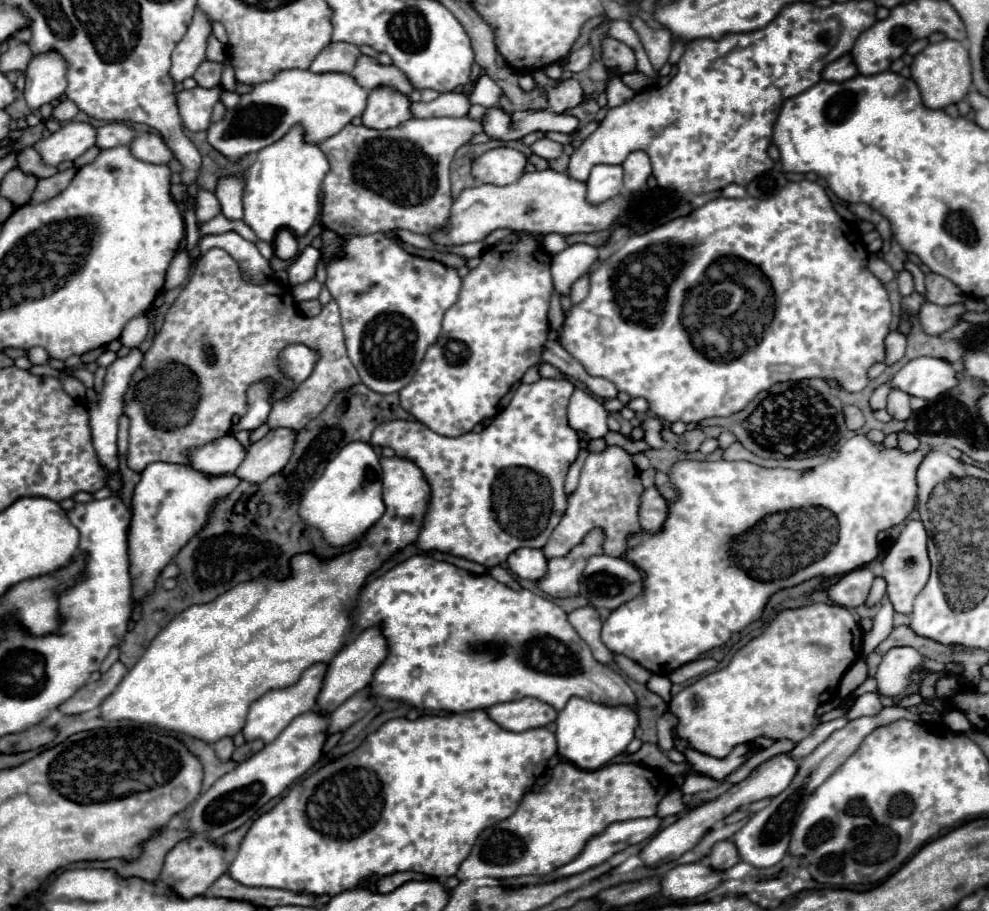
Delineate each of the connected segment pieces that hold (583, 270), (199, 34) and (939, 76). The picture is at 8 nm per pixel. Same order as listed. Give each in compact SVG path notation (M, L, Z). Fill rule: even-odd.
M573 244L553 256L551 276L557 294L569 294L571 284L585 276L593 264L599 260L599 250L589 244Z
M197 10L187 34L175 46L173 56L171 56L169 76L173 82L183 82L185 78L193 76L197 66L205 60L205 48L207 48L209 34L211 34L211 22L201 10Z
M941 40L935 44L929 44L925 50L921 50L911 64L911 78L919 86L919 92L923 96L923 104L927 108L945 108L949 104L957 104L965 98L971 86L971 62L965 46L957 40Z

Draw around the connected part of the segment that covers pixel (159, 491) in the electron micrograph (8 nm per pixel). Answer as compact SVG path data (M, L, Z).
M153 462L143 474L133 496L133 518L129 528L129 558L133 578L133 600L141 600L155 588L161 570L203 528L211 508L227 496L241 480L237 476L207 476L185 464Z

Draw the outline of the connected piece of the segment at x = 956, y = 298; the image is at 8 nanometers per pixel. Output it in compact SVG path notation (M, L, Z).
M933 272L925 276L925 298L937 306L951 306L967 300L967 296L951 280Z

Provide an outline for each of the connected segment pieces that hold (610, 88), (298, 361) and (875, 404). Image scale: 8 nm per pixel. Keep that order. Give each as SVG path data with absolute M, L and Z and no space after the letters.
M611 76L609 80L607 80L607 106L609 108L613 108L613 106L619 106L619 104L625 104L627 100L631 100L633 96L635 96L635 90L633 88L629 88L621 78L617 78L617 76Z
M289 344L279 352L279 360L283 376L299 386L303 380L307 380L307 376L311 376L319 360L319 352L305 344Z
M887 384L879 386L879 388L873 392L873 396L871 396L871 410L881 410L881 408L885 408L887 394L889 394L889 386L887 386Z

